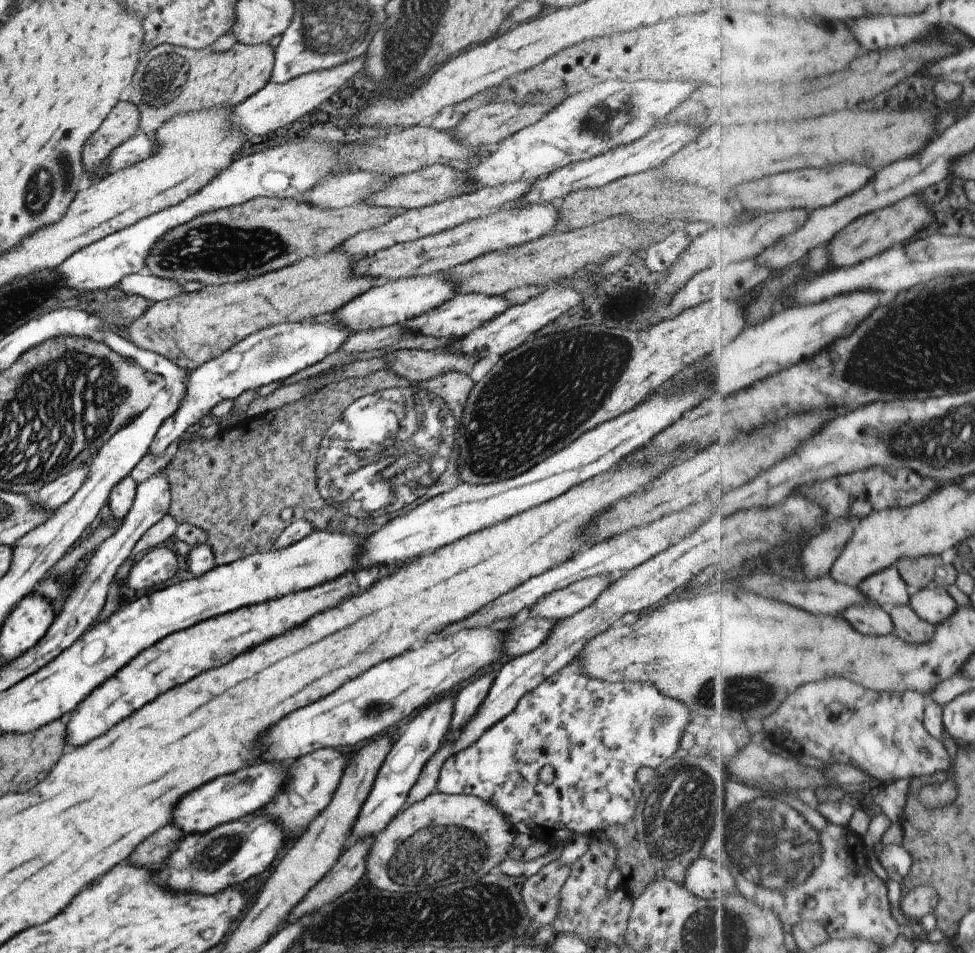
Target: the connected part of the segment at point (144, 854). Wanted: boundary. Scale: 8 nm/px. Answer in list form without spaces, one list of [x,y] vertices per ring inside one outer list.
[[[168,823],[155,833],[147,836],[140,842],[140,848],[136,846],[132,854],[128,856],[128,864],[136,864],[136,868],[161,863],[174,849],[179,840],[185,835],[181,828]]]

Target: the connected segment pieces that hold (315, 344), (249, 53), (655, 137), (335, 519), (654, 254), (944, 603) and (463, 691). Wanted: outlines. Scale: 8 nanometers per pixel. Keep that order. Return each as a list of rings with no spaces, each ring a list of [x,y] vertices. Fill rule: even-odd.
[[[335,317],[322,324],[314,324],[311,322],[313,318],[274,325],[251,334],[223,355],[191,371],[186,381],[187,395],[182,399],[180,408],[164,420],[147,454],[162,456],[165,452],[171,452],[173,445],[180,442],[186,431],[210,414],[218,402],[235,401],[244,391],[260,388],[274,381],[284,381],[288,376],[320,362],[328,354],[341,348],[341,344],[344,344],[350,334],[349,329],[336,321]]]
[[[238,42],[225,53],[213,51],[210,47],[189,49],[161,44],[140,60],[131,82],[129,100],[140,109],[139,126],[146,135],[152,135],[174,115],[222,105],[239,105],[271,81],[274,62],[275,48],[269,42],[255,45]]]
[[[685,125],[653,128],[643,137],[615,146],[607,153],[593,156],[585,161],[567,164],[545,177],[536,179],[521,199],[514,200],[512,208],[518,209],[531,204],[557,203],[574,191],[606,186],[606,184],[624,178],[629,174],[636,174],[642,169],[658,167],[664,158],[668,158],[676,150],[680,150],[688,143],[693,142],[703,130],[699,127],[686,127]]]
[[[383,369],[366,376],[328,383],[323,386],[318,395],[310,395],[298,402],[285,404],[254,419],[246,418],[236,424],[221,426],[219,433],[213,438],[203,439],[197,434],[191,439],[186,439],[178,444],[176,453],[172,455],[171,464],[169,464],[169,469],[166,472],[171,488],[171,506],[168,514],[175,518],[178,525],[188,523],[207,532],[208,544],[211,545],[217,566],[231,563],[246,555],[272,550],[273,544],[282,534],[282,531],[290,523],[297,520],[308,521],[314,531],[352,533],[364,539],[365,536],[370,536],[380,530],[387,522],[398,516],[404,516],[422,503],[442,493],[450,492],[455,486],[462,483],[458,472],[456,472],[459,457],[459,450],[456,447],[456,424],[463,415],[474,383],[468,374],[460,371],[450,371],[417,385],[412,384],[407,378],[398,376],[395,372]],[[284,507],[290,507],[293,510],[293,516],[289,521],[280,519],[280,511]]]
[[[675,229],[665,238],[647,248],[646,268],[648,272],[664,272],[682,256],[692,238],[683,229]]]
[[[930,586],[911,597],[913,609],[924,620],[938,626],[951,618],[959,606],[946,586]]]
[[[493,669],[457,691],[453,717],[450,723],[451,730],[448,732],[448,738],[444,738],[444,743],[448,739],[453,739],[464,724],[476,714],[476,710],[488,696],[495,676],[496,671]]]

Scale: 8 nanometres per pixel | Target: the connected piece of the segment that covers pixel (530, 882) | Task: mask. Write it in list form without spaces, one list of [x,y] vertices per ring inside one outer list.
[[[557,859],[524,879],[521,897],[535,925],[551,925],[555,919],[561,903],[561,888],[567,882],[570,871],[570,865],[562,865]]]

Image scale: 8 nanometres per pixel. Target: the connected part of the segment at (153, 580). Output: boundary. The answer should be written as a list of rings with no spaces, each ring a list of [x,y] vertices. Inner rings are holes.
[[[168,547],[156,548],[132,565],[124,583],[136,590],[164,584],[178,570],[176,553]]]

